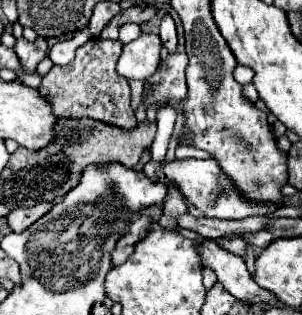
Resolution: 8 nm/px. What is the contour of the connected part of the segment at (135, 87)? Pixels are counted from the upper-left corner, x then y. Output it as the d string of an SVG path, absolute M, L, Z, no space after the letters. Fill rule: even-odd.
M128 80L131 88L131 107L135 111L143 98L144 82L139 80Z

